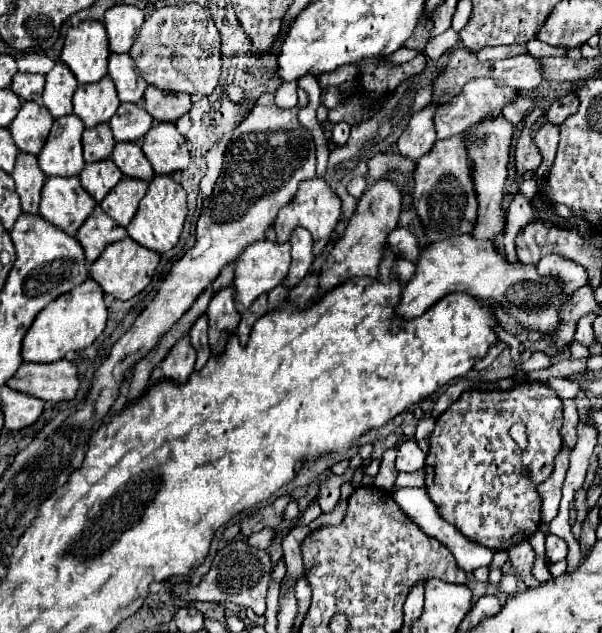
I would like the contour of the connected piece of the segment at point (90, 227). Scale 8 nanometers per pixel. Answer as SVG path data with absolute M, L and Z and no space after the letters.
M100 206L94 208L94 212L86 218L86 222L80 226L76 234L78 242L84 248L88 264L92 264L108 244L118 242L126 236L128 236L126 228L118 226Z

